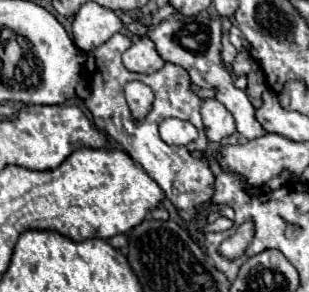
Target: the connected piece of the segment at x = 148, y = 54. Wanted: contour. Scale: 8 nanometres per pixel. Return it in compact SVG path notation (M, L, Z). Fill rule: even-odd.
M138 39L130 49L126 49L122 63L134 73L154 73L164 67L164 61L154 51L154 43L150 43L150 39Z

